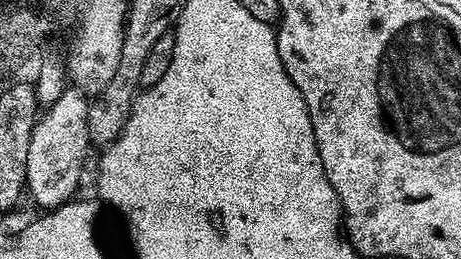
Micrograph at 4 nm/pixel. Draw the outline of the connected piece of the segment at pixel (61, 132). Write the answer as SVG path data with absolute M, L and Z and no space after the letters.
M67 90L56 102L49 105L37 117L32 142L28 146L28 170L26 171L25 191L42 210L53 210L65 204L75 195L78 183L82 180L82 167L86 164L86 151L92 148L92 141L88 134L88 100L81 91Z

